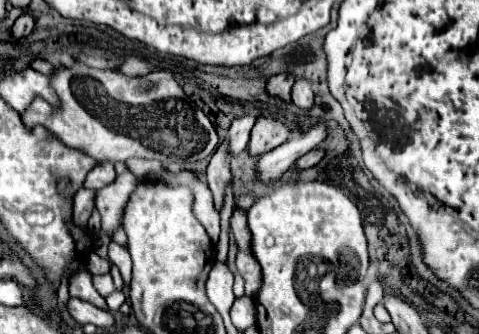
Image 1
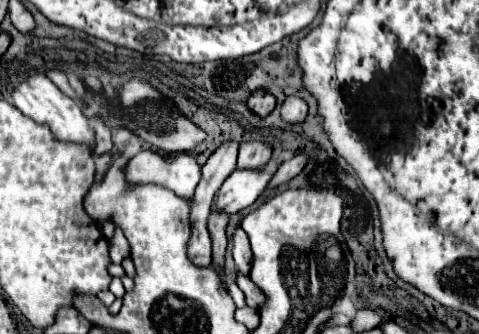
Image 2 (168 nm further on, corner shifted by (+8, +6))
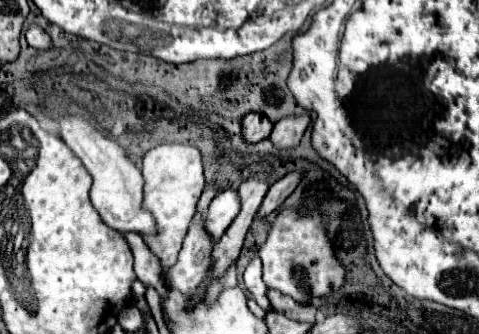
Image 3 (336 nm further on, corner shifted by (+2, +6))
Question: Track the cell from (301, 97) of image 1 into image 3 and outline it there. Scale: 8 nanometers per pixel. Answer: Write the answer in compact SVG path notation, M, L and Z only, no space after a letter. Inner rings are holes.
M294 114L282 118L278 124L274 124L274 130L270 134L270 140L278 148L292 148L300 142L304 130L310 124L310 114Z

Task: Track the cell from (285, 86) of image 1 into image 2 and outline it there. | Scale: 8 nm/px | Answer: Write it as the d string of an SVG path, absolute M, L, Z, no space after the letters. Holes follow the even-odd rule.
M254 92L248 100L246 100L246 106L258 116L258 118L266 118L274 106L276 106L276 100L274 96L268 96L268 92Z

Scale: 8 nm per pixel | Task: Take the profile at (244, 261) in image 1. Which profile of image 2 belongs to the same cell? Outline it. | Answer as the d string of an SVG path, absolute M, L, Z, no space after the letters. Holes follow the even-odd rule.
M238 274L238 280L236 280L236 282L238 282L240 290L246 294L246 304L248 304L248 306L252 306L252 308L260 308L260 306L266 302L264 292L262 292L250 278Z

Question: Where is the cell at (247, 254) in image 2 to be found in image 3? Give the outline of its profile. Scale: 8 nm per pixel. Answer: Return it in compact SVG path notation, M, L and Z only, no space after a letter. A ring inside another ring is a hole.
M254 256L250 262L248 262L248 266L246 266L246 270L244 270L244 284L246 284L246 288L248 288L248 292L250 292L250 296L258 302L258 306L260 308L264 308L264 310L272 310L272 306L270 306L270 302L268 302L268 298L266 298L266 284L264 284L264 280L262 280L262 264L260 264L260 258L258 256Z

